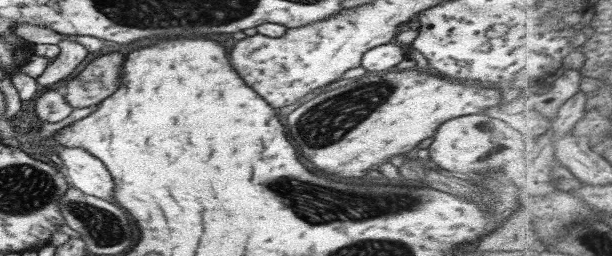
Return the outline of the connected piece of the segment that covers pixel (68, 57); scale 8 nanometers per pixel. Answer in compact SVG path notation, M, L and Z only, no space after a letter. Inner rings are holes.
M72 38L60 40L57 46L59 47L58 54L50 60L44 71L35 79L40 86L52 85L52 83L68 77L89 52Z

